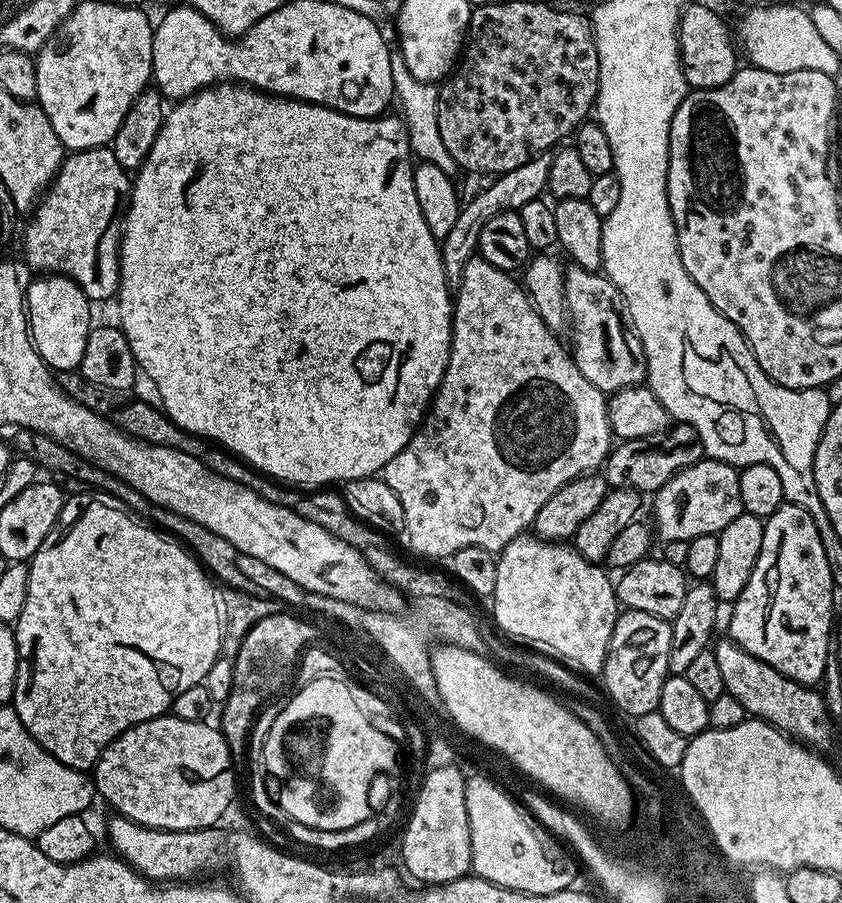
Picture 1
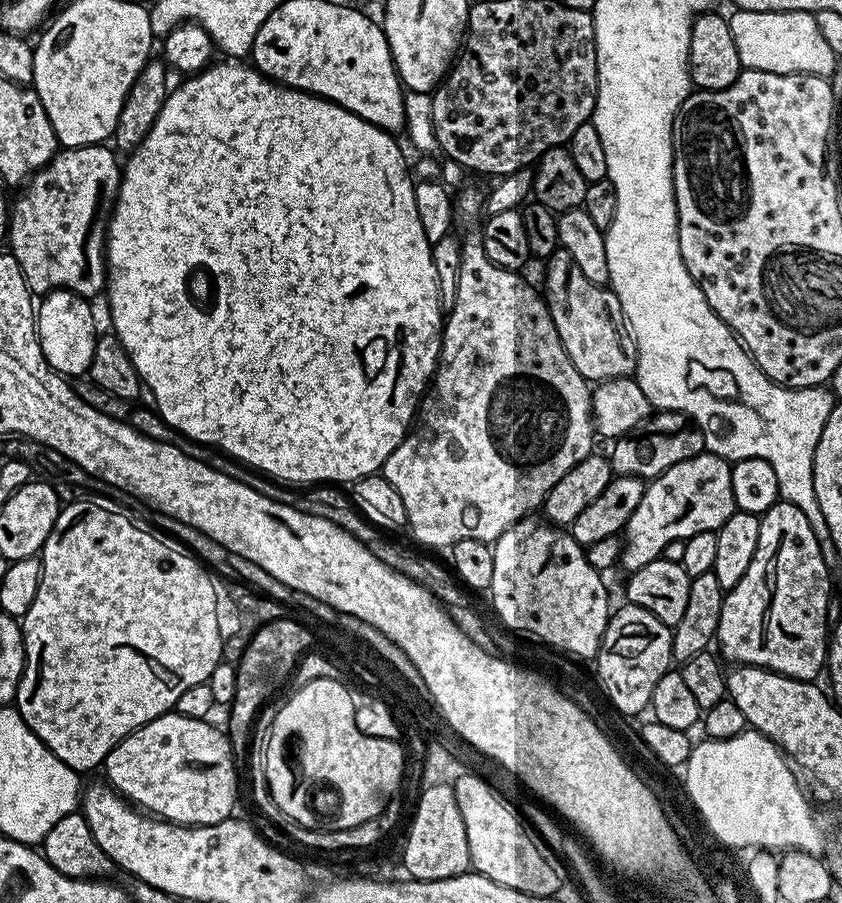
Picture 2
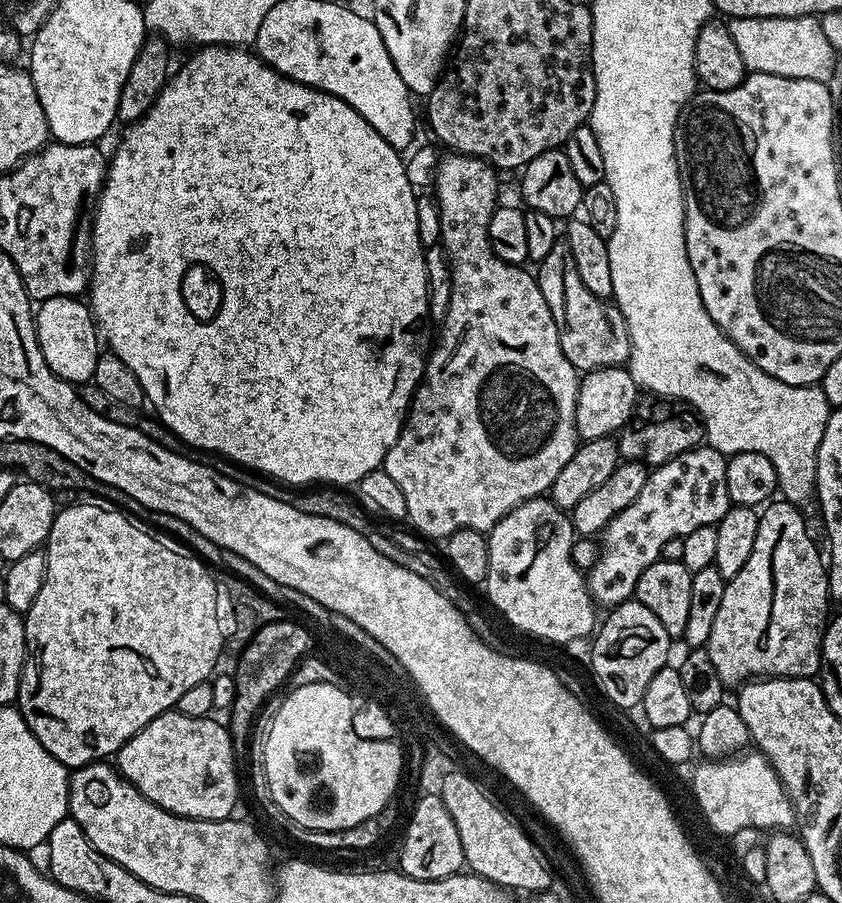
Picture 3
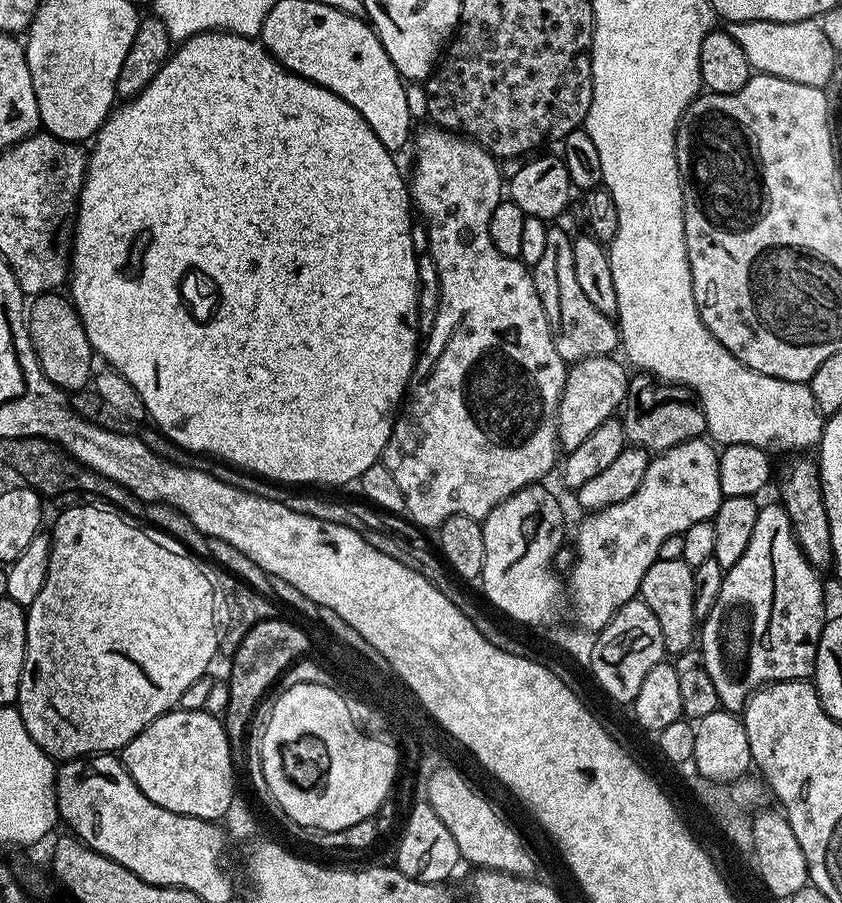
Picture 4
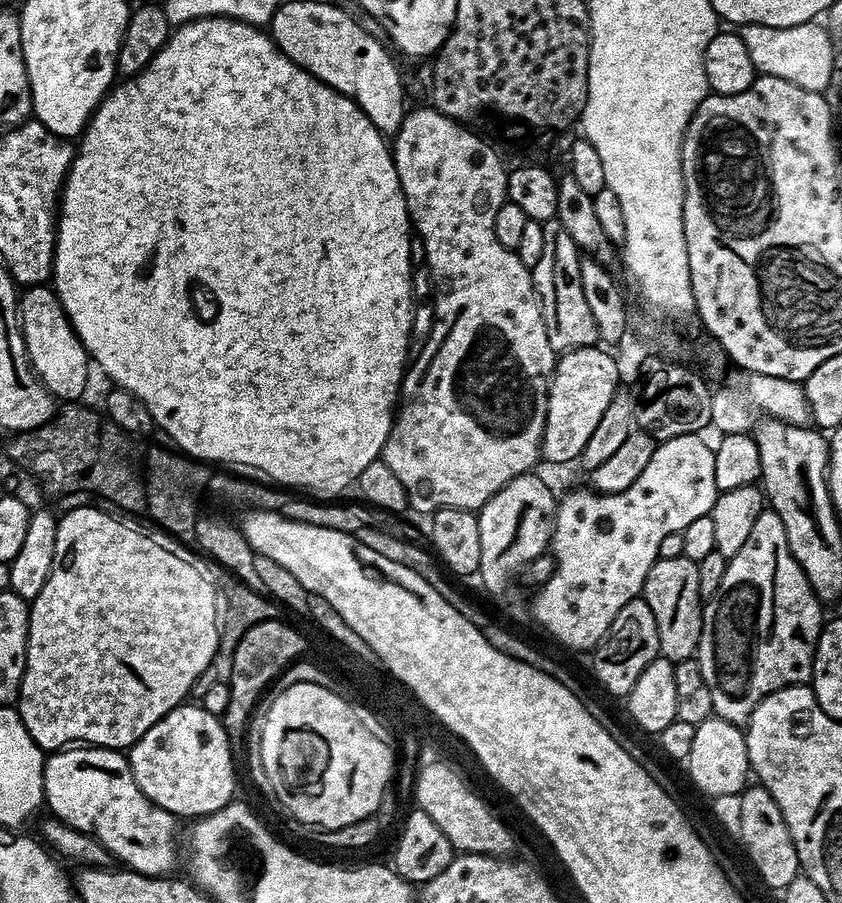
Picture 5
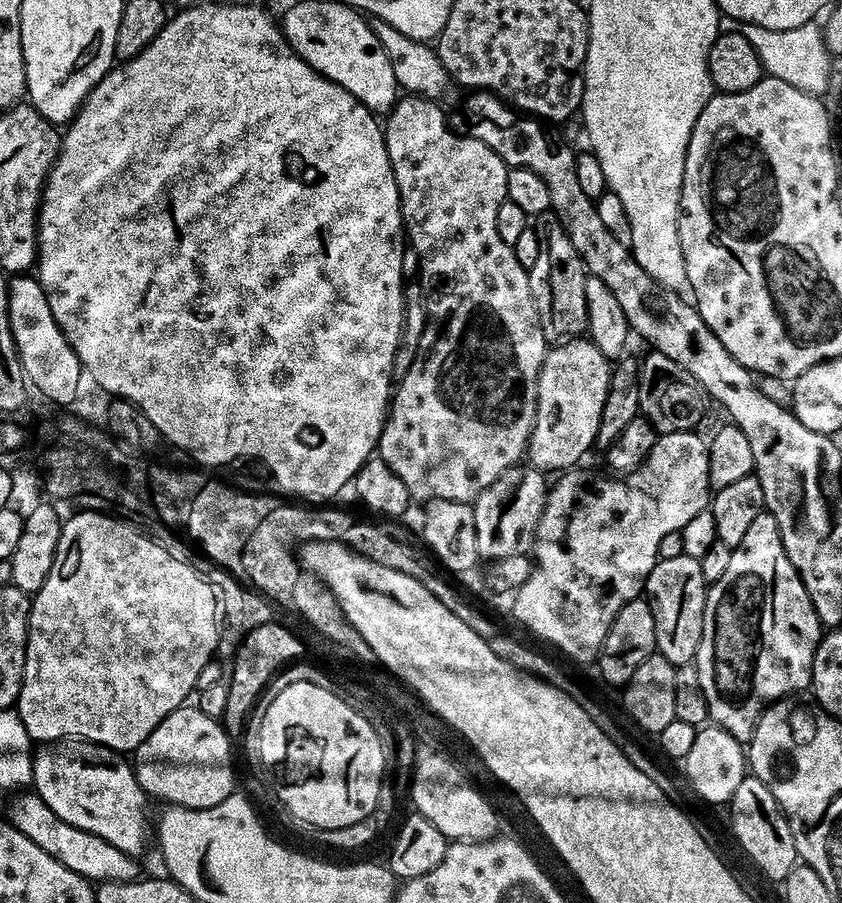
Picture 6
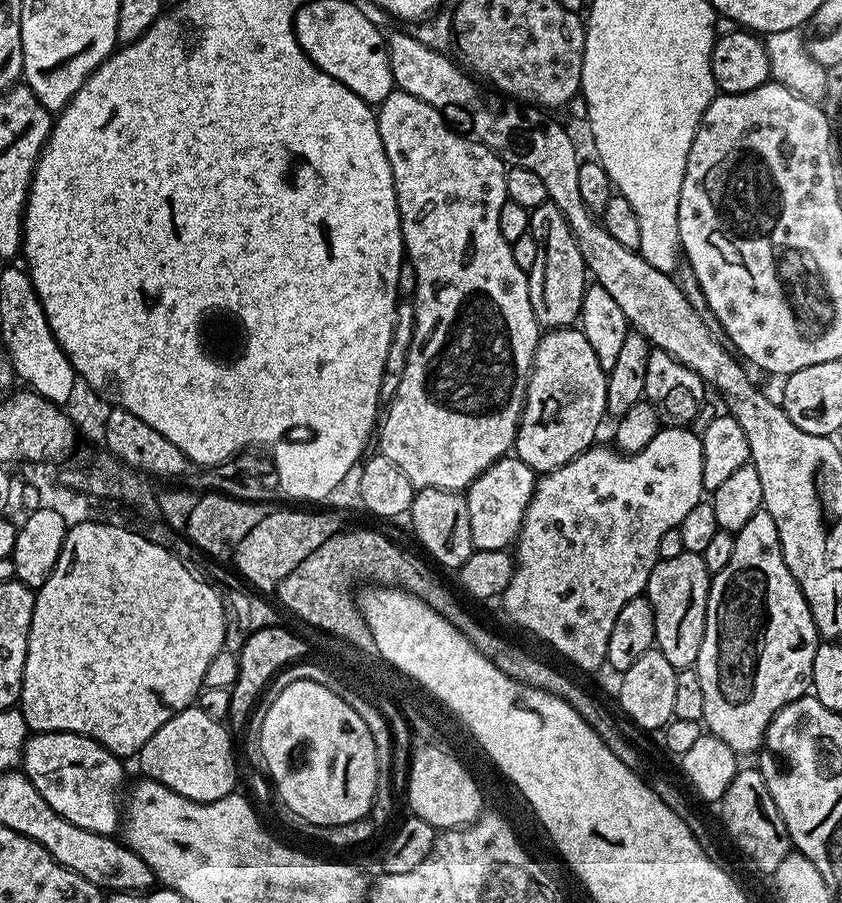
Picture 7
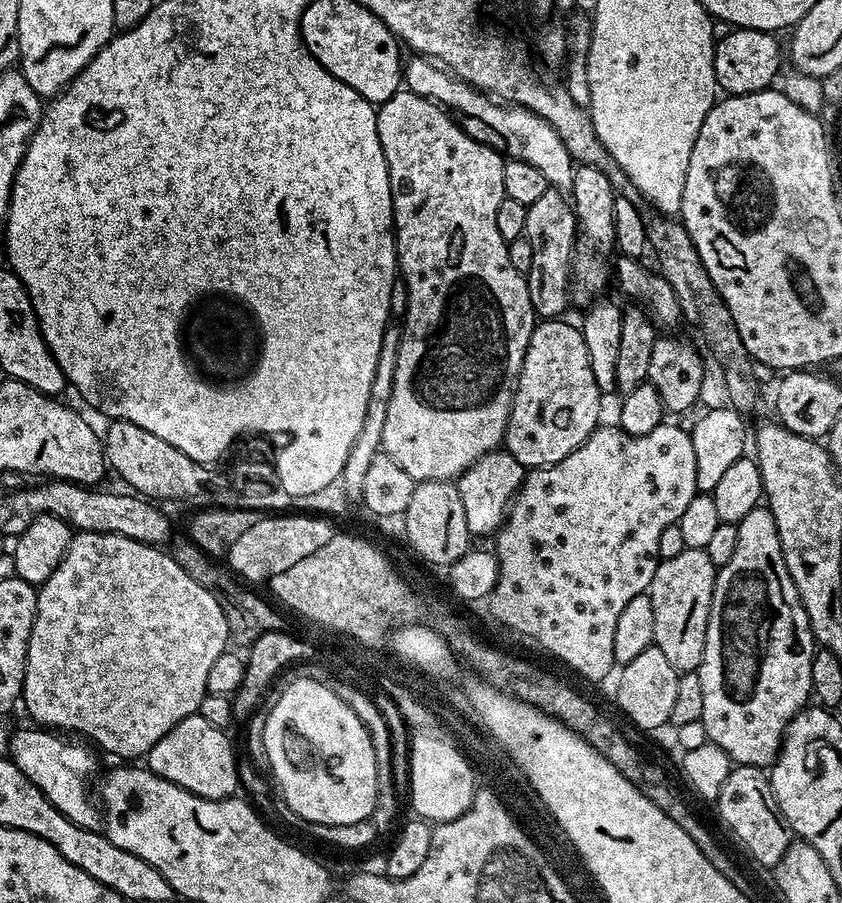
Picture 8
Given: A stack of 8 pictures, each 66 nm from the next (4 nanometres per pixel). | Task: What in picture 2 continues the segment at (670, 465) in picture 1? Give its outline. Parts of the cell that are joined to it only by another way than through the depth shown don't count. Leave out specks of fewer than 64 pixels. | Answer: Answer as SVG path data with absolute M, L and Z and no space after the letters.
M657 411L634 431L621 436L611 448L613 473L617 476L638 476L645 482L670 470L670 466L678 466L678 462L686 462L686 458L694 458L705 451L702 430L691 418L681 412L662 411Z

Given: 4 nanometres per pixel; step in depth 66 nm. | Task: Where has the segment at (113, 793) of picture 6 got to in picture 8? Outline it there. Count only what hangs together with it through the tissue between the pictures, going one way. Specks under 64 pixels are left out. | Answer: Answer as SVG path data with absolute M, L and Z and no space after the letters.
M40 726L31 727L20 728L9 735L7 759L18 766L18 770L22 770L22 774L26 774L26 778L30 778L30 782L34 782L42 794L46 794L48 801L63 816L70 818L70 822L83 828L99 829L102 824L101 809L95 799L88 800L88 779L96 772L97 753L79 739L65 738Z

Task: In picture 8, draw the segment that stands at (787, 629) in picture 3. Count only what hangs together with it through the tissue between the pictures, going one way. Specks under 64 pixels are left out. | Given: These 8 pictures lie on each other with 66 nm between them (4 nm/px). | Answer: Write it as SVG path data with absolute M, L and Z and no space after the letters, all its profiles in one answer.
M757 506L754 510L750 510L750 514L746 514L746 518L740 520L736 529L738 530L738 546L734 546L734 555L731 556L730 562L719 565L714 582L714 594L710 602L710 618L706 626L706 646L698 669L702 678L702 718L700 721L704 724L709 741L718 745L727 754L733 765L749 764L755 768L767 769L780 755L780 743L784 741L784 731L787 730L789 722L794 719L801 708L809 703L812 696L810 666L812 665L812 655L818 651L818 645L816 639L812 637L806 610L799 600L799 592L795 589L790 571L787 570L786 562L783 560L778 526L775 525L774 514L770 508Z

